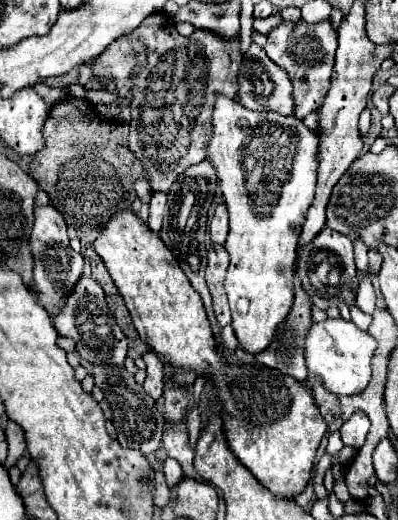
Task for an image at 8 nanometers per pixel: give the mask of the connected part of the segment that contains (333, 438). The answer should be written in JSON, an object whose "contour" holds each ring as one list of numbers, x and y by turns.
{"contour":[[336,431,329,435,326,451,332,456,333,465,339,464,339,452,343,448,343,446,344,444,341,440,339,431]]}

